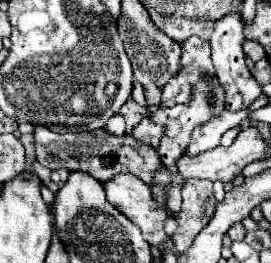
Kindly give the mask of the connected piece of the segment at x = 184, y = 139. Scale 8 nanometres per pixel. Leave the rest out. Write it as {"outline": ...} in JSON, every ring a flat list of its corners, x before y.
{"outline":[[200,78,200,84,196,86,194,90,194,96,192,96,192,102,188,104,178,104,178,106,172,106,172,108,148,108,148,116,152,118,152,122,164,126,164,138,160,138,160,146,158,146,158,154,160,154,160,160,168,166,168,170,172,172,172,186,168,188,168,206,170,210,176,214,180,210,180,204,182,204,182,198,180,198,180,188,182,188,182,178,176,174,176,158,186,150,186,146,190,144,190,134,192,130,198,126,198,124,204,124,208,122,210,118,214,118,216,114,220,114,224,110,224,90,222,86,218,84,218,80,214,78,212,82,206,82,206,78]]}

